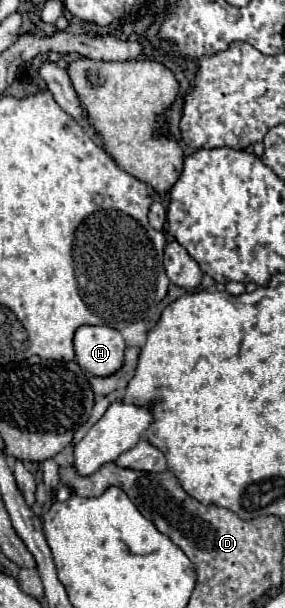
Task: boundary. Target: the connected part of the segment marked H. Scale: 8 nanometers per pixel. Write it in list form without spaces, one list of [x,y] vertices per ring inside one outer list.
[[[80,326],[74,336],[76,362],[94,376],[110,376],[124,364],[124,338],[108,326]]]

